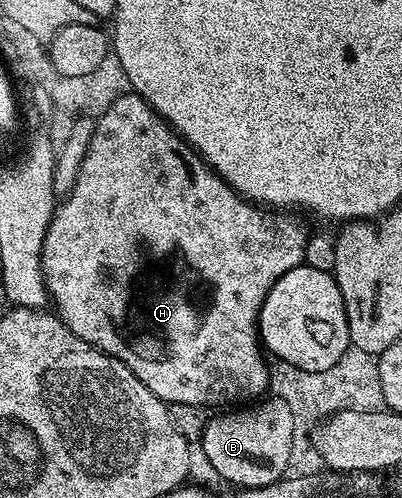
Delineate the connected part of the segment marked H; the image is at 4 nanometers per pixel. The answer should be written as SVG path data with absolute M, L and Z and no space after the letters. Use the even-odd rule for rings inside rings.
M124 94L115 97L115 100L108 103L103 109L103 117L95 120L95 132L92 134L92 140L89 142L87 153L81 162L80 172L76 176L75 185L72 186L71 192L62 197L61 203L56 207L55 214L51 218L51 240L45 240L47 243L47 272L51 272L51 287L47 289L48 297L53 301L54 311L60 320L66 324L67 329L73 334L77 334L77 338L81 338L85 342L89 342L95 348L99 348L107 356L116 356L125 366L129 366L129 370L133 370L133 374L137 374L137 378L141 378L141 382L145 382L145 386L149 386L149 390L164 404L174 406L176 404L198 404L204 409L215 408L211 410L219 410L224 406L243 406L248 402L255 402L260 399L268 391L268 361L263 361L265 357L264 349L261 347L259 339L259 315L261 314L261 306L265 302L265 298L269 294L269 290L277 282L277 278L281 278L285 274L289 274L289 270L298 268L304 263L307 254L307 245L309 243L308 233L303 233L303 228L294 220L291 214L276 214L274 211L268 210L266 207L251 203L244 196L240 196L238 192L232 190L230 186L223 181L223 177L218 176L204 162L203 157L171 127L167 121L162 120L157 114L157 110L153 110L153 106L149 106L149 102L145 102L134 94ZM71 232L99 232L99 236L95 236L95 252L99 252L99 256L95 256L95 264L115 264L115 268L83 268L83 264L87 264L87 252L91 252L91 240L87 240L87 236L71 236ZM83 276L87 276L87 280L95 280L95 284L83 284Z

